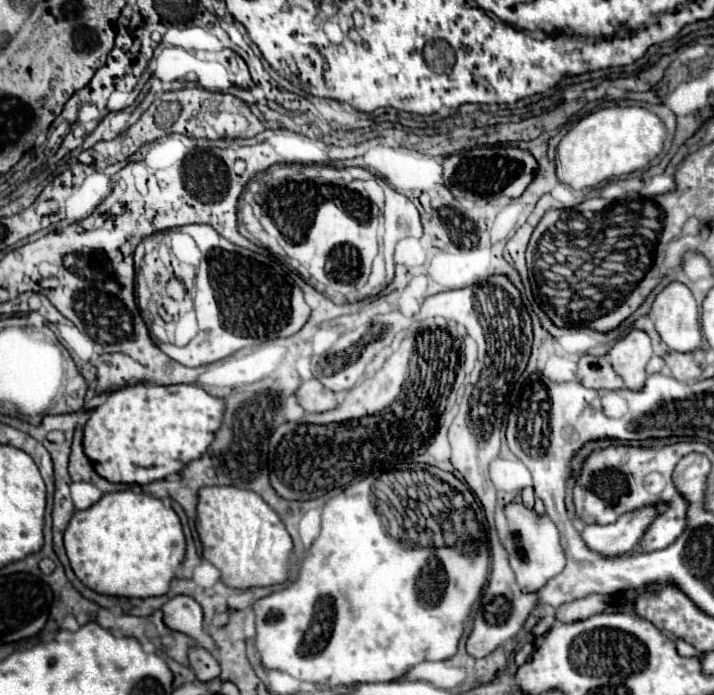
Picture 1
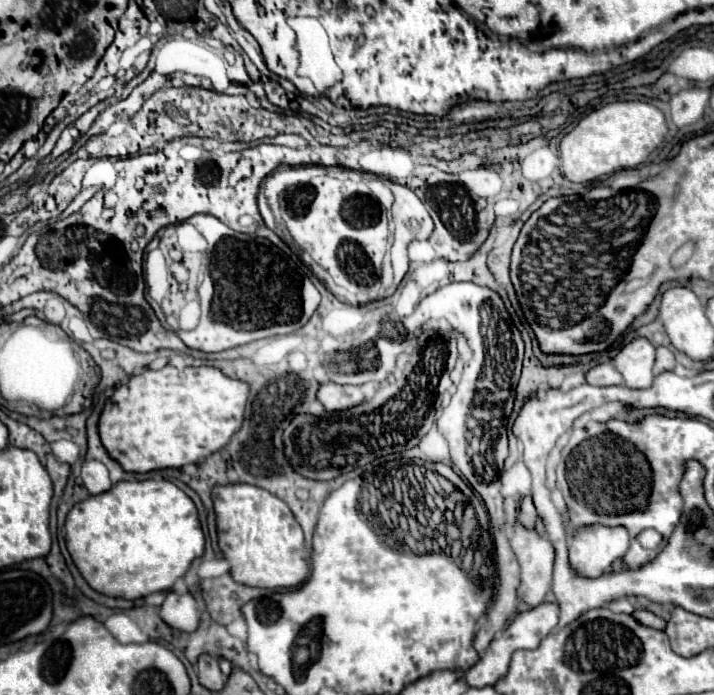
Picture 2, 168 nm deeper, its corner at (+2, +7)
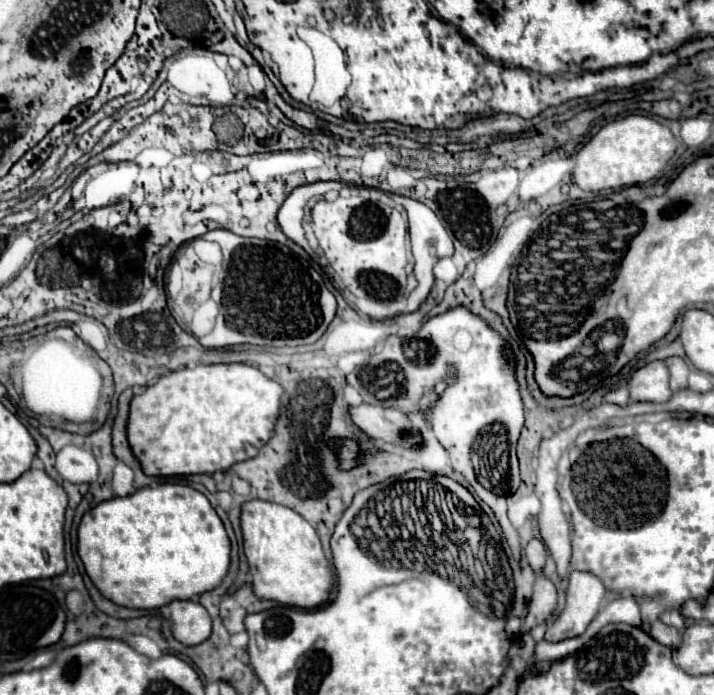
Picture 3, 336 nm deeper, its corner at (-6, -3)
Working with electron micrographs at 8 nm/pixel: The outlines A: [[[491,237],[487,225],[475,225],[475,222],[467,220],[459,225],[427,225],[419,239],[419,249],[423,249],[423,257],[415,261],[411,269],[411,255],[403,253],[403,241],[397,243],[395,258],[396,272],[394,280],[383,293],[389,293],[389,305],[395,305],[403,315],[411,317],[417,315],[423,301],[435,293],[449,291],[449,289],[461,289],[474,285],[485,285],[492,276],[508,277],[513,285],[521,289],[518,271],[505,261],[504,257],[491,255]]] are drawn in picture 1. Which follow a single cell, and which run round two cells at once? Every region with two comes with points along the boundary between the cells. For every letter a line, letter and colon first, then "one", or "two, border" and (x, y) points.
A: one

